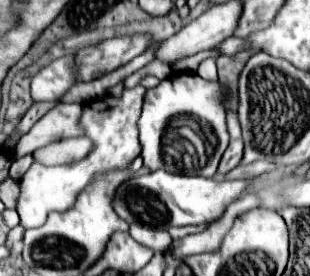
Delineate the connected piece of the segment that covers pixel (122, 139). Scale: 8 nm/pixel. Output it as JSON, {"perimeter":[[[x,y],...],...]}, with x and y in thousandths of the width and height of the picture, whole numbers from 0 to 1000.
{"perimeter":[[[439,308],[426,322],[400,322],[387,351],[342,344],[329,359],[297,359],[265,380],[258,460],[271,467],[271,496],[297,511],[297,547],[271,576],[232,583],[213,598],[168,598],[168,605],[135,598],[129,583],[110,576],[97,612],[65,649],[65,714],[52,743],[52,764],[65,779],[65,815],[77,830],[110,830],[142,815],[155,772],[168,764],[232,757],[252,707],[303,656],[303,641],[419,605],[419,591],[458,547],[445,511],[439,438],[452,424],[465,337],[471,337],[471,315]]]}

